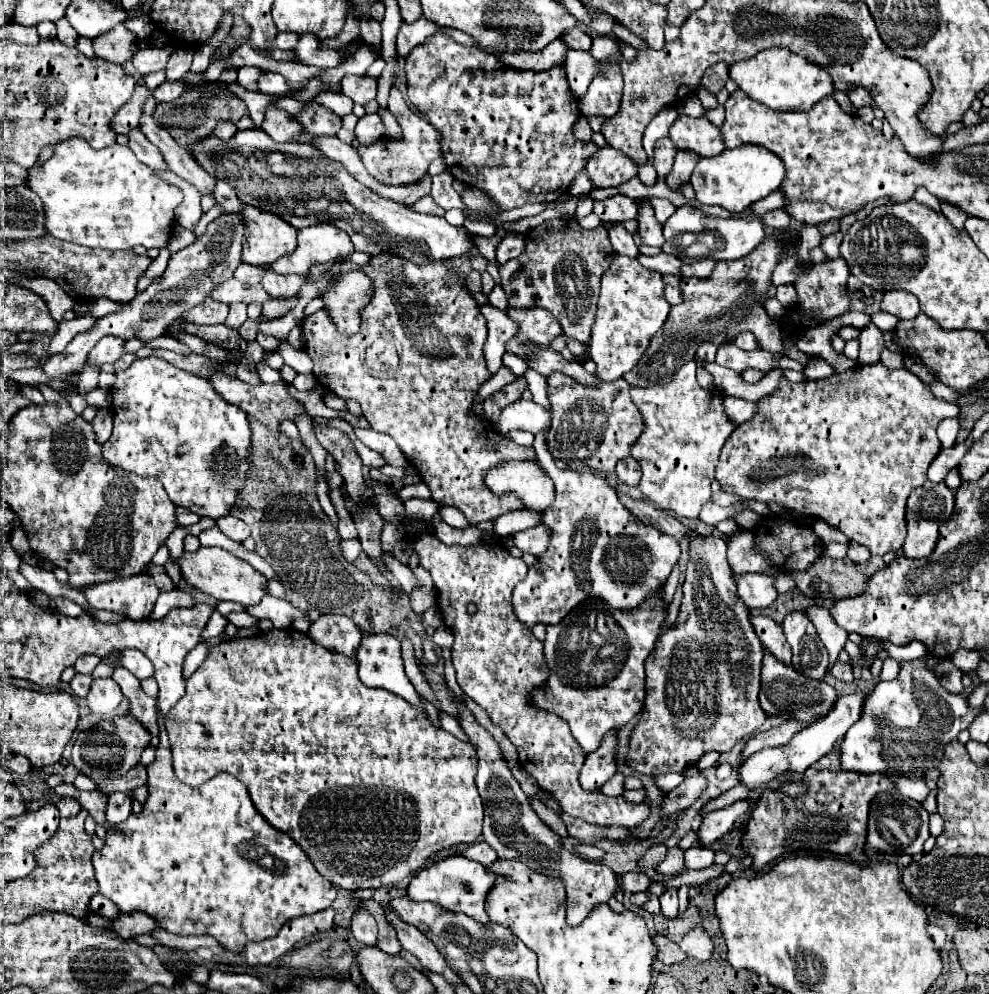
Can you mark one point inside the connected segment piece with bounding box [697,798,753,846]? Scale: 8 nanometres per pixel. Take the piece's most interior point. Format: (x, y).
(715, 824)

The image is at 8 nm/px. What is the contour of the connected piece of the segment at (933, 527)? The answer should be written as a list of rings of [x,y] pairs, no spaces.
[[[925,482],[921,488],[913,490],[907,500],[907,540],[903,544],[903,552],[907,558],[929,558],[935,550],[935,544],[939,540],[939,528],[949,520],[953,514],[953,502],[955,494],[945,486],[945,482]]]

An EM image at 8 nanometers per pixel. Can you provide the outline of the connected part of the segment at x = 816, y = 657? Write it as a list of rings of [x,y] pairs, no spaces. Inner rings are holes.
[[[791,612],[783,622],[783,632],[793,652],[791,666],[807,678],[821,680],[829,668],[829,652],[811,620],[803,612]]]

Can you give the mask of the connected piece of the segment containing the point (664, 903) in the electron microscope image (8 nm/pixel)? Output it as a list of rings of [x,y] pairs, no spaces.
[[[675,888],[665,890],[661,894],[659,902],[661,902],[661,914],[663,914],[663,918],[673,920],[677,916],[677,890]]]

